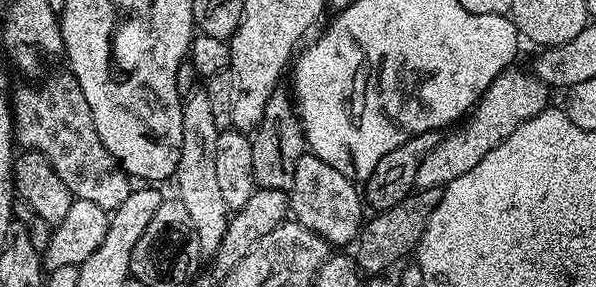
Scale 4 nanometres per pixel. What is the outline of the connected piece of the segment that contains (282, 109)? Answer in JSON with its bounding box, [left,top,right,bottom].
[251,87,308,193]

